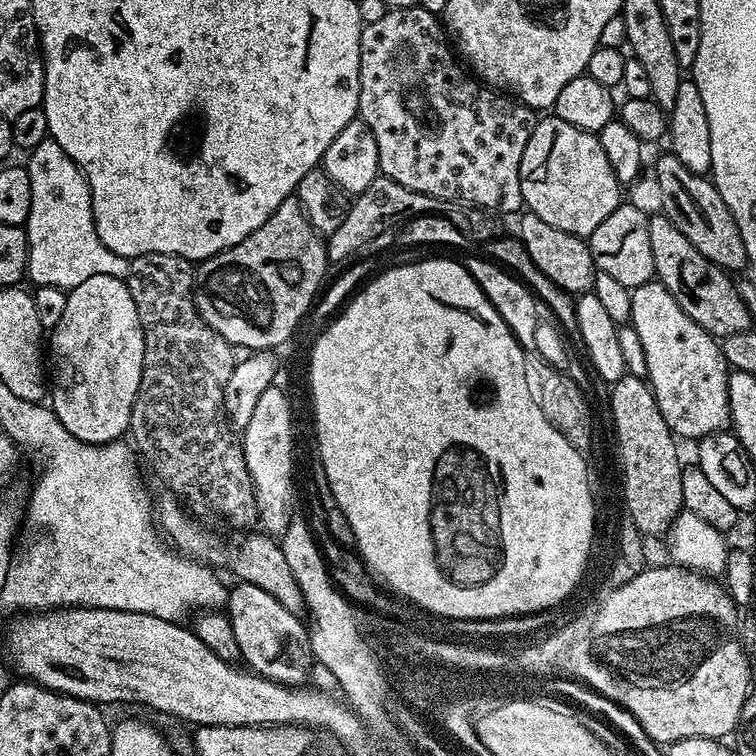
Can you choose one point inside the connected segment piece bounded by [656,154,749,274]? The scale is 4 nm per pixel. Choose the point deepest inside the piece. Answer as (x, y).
(691, 202)

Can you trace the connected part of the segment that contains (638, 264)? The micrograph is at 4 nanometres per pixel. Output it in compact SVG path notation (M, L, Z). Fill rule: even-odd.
M621 202L614 210L614 214L610 214L610 218L606 218L606 222L602 222L602 226L598 226L598 230L594 230L594 234L586 240L597 269L610 274L610 278L622 282L622 286L626 286L629 290L649 284L656 275L654 250L650 246L648 217L647 211L643 212L628 202Z

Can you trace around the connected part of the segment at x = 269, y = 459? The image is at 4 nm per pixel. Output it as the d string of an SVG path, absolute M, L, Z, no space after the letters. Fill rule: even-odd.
M272 385L260 396L250 417L250 422L243 427L242 443L247 470L255 486L259 510L259 521L265 531L272 534L283 533L286 529L289 512L287 506L293 503L288 494L288 466L290 466L290 434L288 410L282 400L284 390L279 385Z

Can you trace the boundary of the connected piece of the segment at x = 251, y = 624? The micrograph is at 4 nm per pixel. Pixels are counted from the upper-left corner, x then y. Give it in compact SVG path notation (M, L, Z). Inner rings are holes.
M243 582L237 583L228 593L228 603L226 605L226 615L234 626L234 638L238 638L240 655L243 663L248 663L247 667L257 676L263 676L266 680L273 680L275 684L285 686L300 686L308 676L308 671L314 667L314 657L309 644L309 629L305 621L299 616L290 614L282 602L278 602L266 590L262 590L253 584Z

